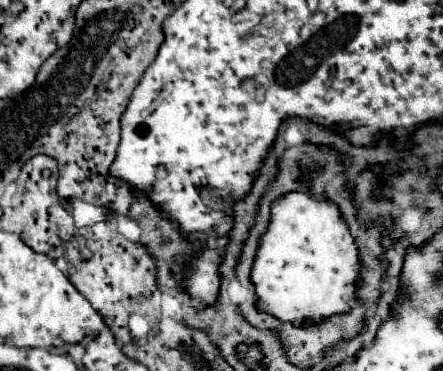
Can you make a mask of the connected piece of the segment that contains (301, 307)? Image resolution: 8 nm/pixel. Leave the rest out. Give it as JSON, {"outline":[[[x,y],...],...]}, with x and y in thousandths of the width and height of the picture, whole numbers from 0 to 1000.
{"outline":[[[646,523],[614,550],[614,593],[605,625],[591,636],[578,701],[569,717],[569,760],[582,792],[582,825],[637,868],[664,868],[668,879],[691,863],[727,863],[749,846],[781,841],[799,809],[799,755],[808,744],[808,658],[790,636],[763,561],[736,539],[709,539],[700,523]]]}

